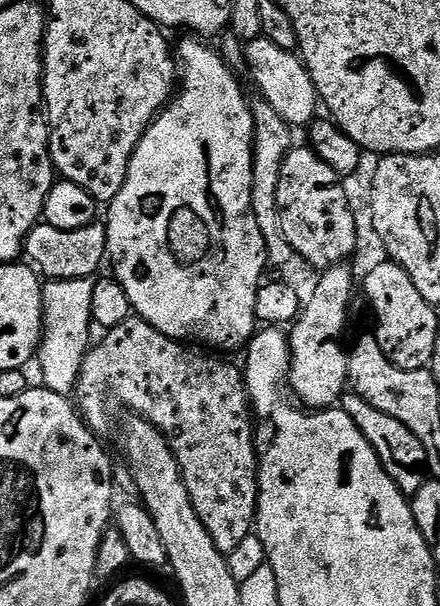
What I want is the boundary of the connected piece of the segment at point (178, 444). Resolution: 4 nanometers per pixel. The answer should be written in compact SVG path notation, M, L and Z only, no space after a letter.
M138 318L106 329L104 336L107 337L100 344L98 341L83 359L79 380L75 383L73 396L83 423L94 425L95 404L108 396L124 404L128 413L143 417L154 428L161 430L177 458L193 510L197 510L197 518L201 518L205 530L209 530L217 550L224 554L237 551L250 536L252 539L255 512L259 509L259 453L255 447L253 409L244 369L222 360L227 359L222 355L169 338L153 330L149 322Z

